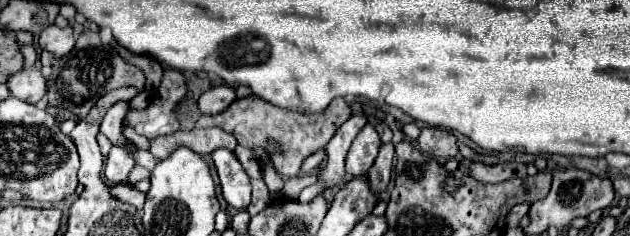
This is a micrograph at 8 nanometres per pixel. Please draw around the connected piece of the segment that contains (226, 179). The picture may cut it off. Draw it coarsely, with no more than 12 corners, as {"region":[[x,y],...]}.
{"region":[[217,149],[211,159],[229,207],[247,209],[251,181],[235,153]]}

